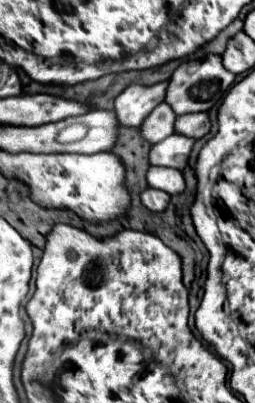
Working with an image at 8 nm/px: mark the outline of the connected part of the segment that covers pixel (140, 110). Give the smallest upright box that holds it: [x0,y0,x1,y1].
[114,81,166,127]

